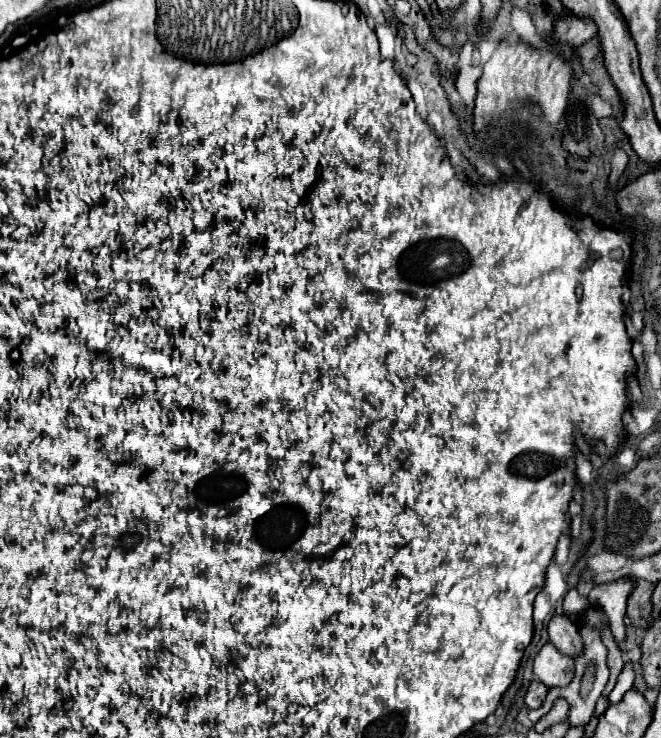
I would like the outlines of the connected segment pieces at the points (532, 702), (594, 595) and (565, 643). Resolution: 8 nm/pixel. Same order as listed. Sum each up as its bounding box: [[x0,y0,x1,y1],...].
[[525,680,547,708],[589,578,633,646],[547,614,581,656]]

